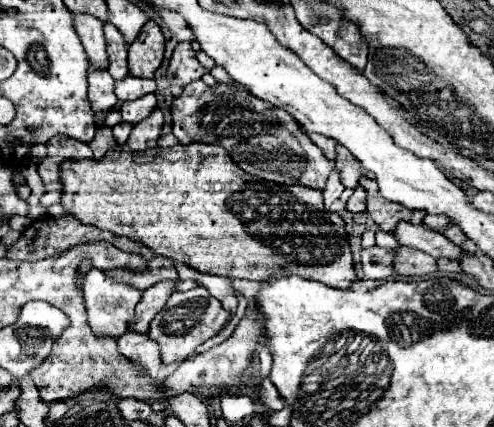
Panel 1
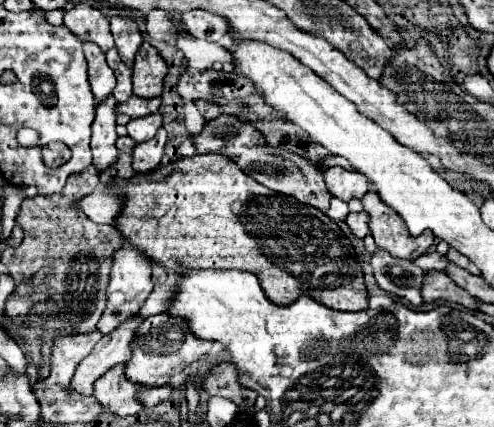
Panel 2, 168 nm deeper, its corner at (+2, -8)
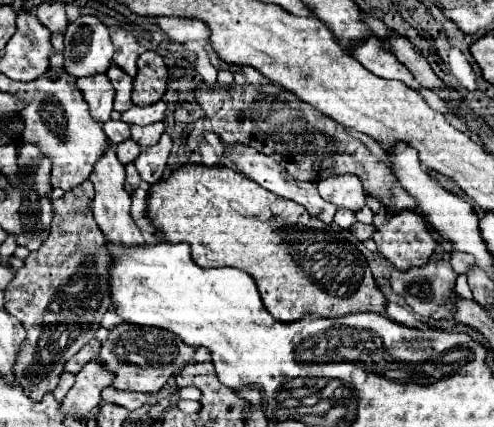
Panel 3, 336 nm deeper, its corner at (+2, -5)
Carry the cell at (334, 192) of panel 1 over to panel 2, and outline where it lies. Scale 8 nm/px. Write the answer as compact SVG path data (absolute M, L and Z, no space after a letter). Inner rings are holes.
M331 198L331 206L329 206L329 210L327 210L327 216L329 216L331 220L339 222L339 220L345 220L347 214L349 214L347 204L345 204L343 200L339 200L339 198Z

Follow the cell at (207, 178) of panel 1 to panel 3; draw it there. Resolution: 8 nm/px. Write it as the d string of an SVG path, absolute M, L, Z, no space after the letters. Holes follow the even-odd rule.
M185 165L173 171L167 181L151 185L147 201L147 213L155 225L157 237L187 241L191 245L191 257L199 267L235 267L249 273L257 283L265 309L275 317L275 321L293 323L307 313L327 319L363 311L387 315L387 299L375 285L367 261L349 231L343 231L341 235L341 231L333 231L329 225L325 229L325 223L305 213L301 205L261 189L261 185L247 179L243 173L229 167Z

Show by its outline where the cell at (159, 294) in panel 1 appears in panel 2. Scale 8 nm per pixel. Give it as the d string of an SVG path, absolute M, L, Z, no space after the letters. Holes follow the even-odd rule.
M135 314L125 320L125 324L119 324L111 334L103 336L93 352L75 370L71 386L81 394L93 394L93 384L99 376L103 376L111 366L123 364L131 358L131 342L143 322L145 318Z

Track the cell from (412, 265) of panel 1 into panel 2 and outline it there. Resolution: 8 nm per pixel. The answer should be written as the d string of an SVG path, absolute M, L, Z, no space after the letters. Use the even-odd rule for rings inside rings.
M429 270L425 272L423 278L423 286L421 286L421 296L425 302L457 302L469 310L477 308L475 300L467 296L467 292L463 288L459 288L457 284L453 284L453 280L449 280L449 276L445 272L437 272L437 270Z

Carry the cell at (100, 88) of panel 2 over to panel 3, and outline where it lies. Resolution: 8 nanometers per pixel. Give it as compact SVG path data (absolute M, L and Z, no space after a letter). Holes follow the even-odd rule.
M99 75L99 77L87 77L77 81L77 89L81 91L83 99L89 105L91 117L99 123L109 121L109 115L113 111L113 85L109 85L107 75Z

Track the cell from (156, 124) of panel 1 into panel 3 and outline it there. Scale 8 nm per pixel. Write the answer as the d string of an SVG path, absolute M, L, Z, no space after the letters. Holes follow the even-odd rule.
M163 133L161 141L157 145L141 149L141 155L135 161L135 167L143 181L153 185L163 177L163 171L167 167L167 157L171 153L171 145L173 145L171 137L167 133Z

